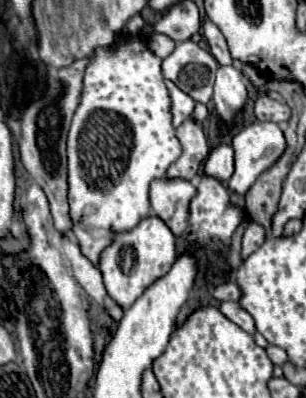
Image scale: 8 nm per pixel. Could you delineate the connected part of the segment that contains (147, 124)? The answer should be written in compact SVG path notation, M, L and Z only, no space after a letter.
M123 36L115 42L117 50L97 48L91 56L83 78L83 92L79 108L73 116L67 138L67 182L69 182L69 216L73 222L71 234L77 238L81 254L99 264L99 256L107 244L119 234L135 228L151 214L149 184L163 178L169 164L181 154L181 144L171 124L171 100L163 84L161 58L147 48L145 38Z

